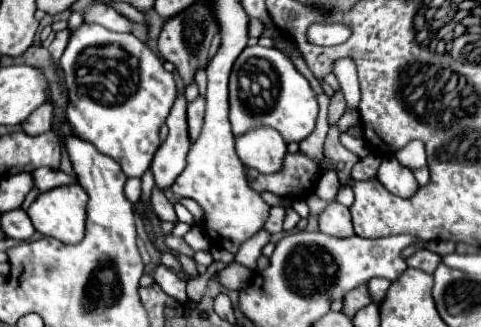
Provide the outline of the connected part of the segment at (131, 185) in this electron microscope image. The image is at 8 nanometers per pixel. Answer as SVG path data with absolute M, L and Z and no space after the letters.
M128 178L124 185L124 194L130 202L138 202L140 200L140 194L142 194L142 190L140 190L140 178Z

